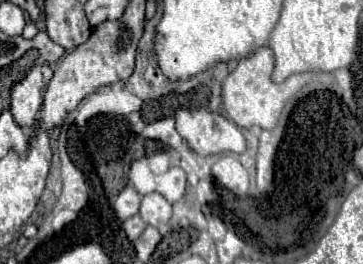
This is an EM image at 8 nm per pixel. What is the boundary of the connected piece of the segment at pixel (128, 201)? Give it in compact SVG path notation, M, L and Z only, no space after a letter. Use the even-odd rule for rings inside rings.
M126 185L114 203L114 211L116 211L118 219L126 221L126 219L134 217L138 213L140 201L142 201L142 195L138 195L138 191L134 191L134 187Z

